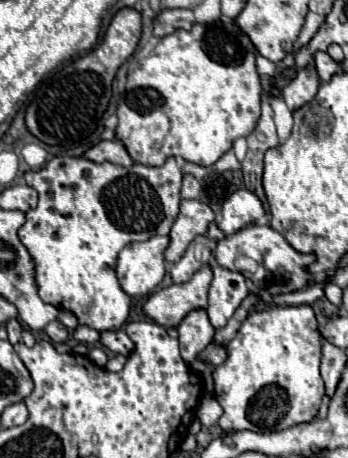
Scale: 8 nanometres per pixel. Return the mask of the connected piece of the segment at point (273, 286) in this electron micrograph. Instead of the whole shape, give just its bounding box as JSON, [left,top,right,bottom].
[214,225,314,297]

